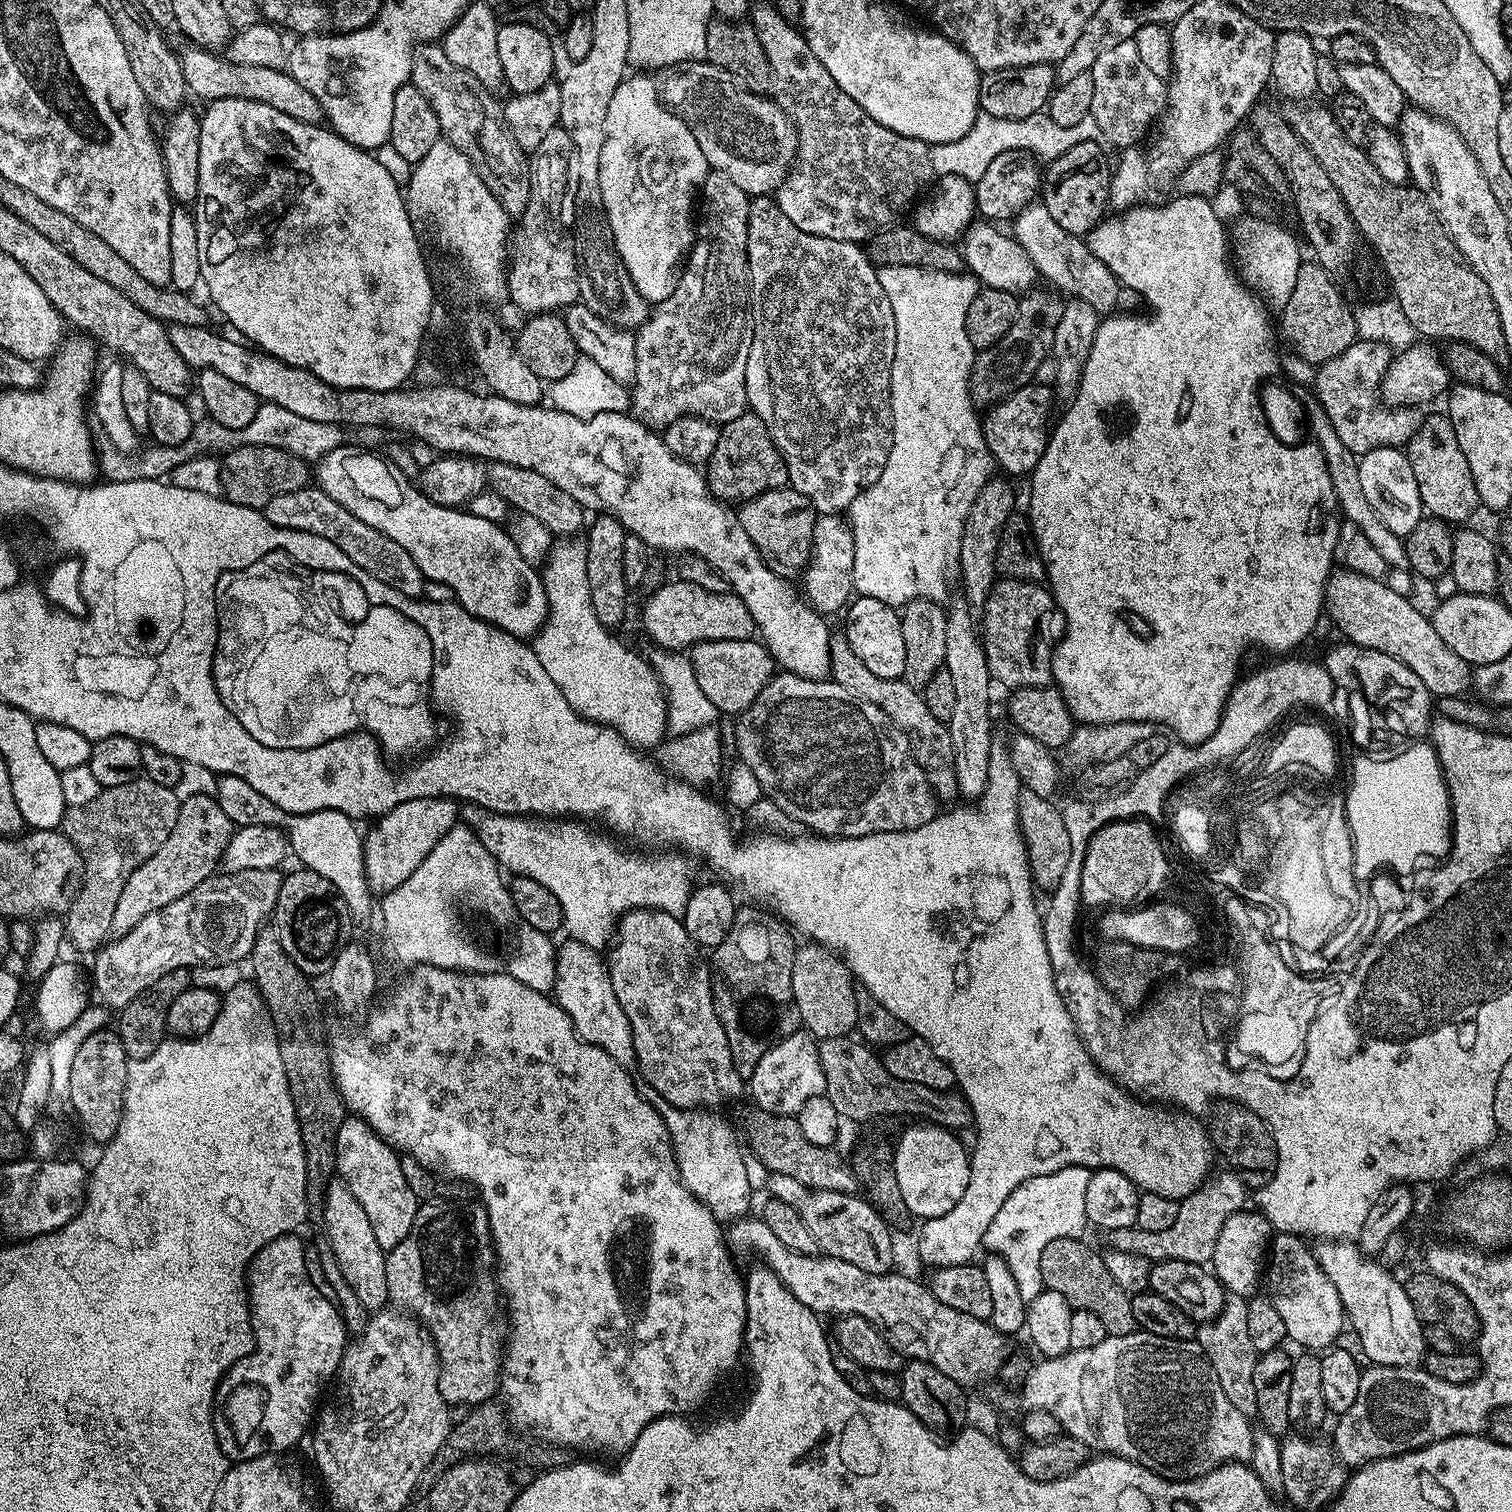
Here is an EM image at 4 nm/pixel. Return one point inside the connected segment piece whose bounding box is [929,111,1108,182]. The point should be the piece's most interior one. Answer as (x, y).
(990, 137)

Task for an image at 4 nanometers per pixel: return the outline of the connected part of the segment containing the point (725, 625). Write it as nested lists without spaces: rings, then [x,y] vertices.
[[[676,578],[673,584],[664,584],[644,604],[644,632],[660,650],[688,650],[701,640],[750,640],[753,639],[756,623],[750,610],[735,592],[711,592],[702,590],[690,582]]]

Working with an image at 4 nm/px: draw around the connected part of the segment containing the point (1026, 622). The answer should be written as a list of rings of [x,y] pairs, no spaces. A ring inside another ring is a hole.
[[[1000,578],[993,584],[988,601],[982,606],[982,612],[982,643],[989,677],[997,685],[1005,684],[1008,690],[1049,687],[1053,683],[1052,655],[1064,634],[1064,615],[1051,591],[1040,582]]]

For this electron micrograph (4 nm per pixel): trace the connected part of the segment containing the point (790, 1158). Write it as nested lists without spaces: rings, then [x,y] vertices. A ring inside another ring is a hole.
[[[757,1111],[756,1116],[748,1120],[748,1144],[752,1152],[768,1167],[769,1173],[777,1172],[794,1178],[798,1186],[805,1184],[808,1190],[830,1190],[831,1192],[857,1191],[856,1175],[852,1173],[852,1165],[835,1152],[835,1147],[815,1145],[804,1134],[795,1115],[772,1116],[770,1113]]]

